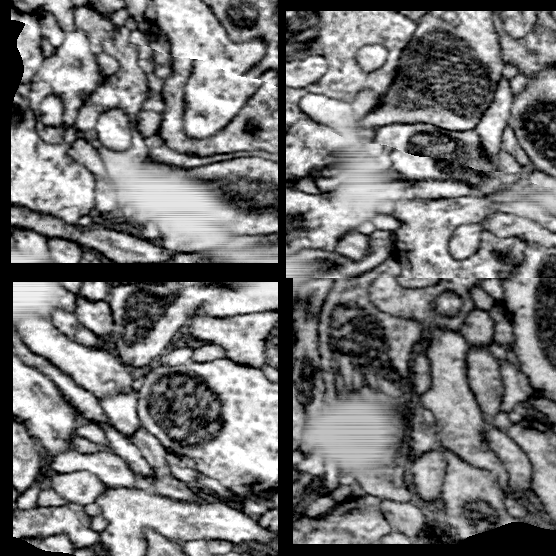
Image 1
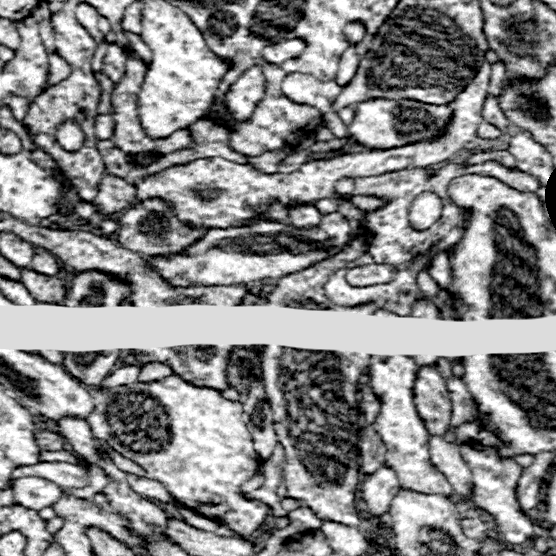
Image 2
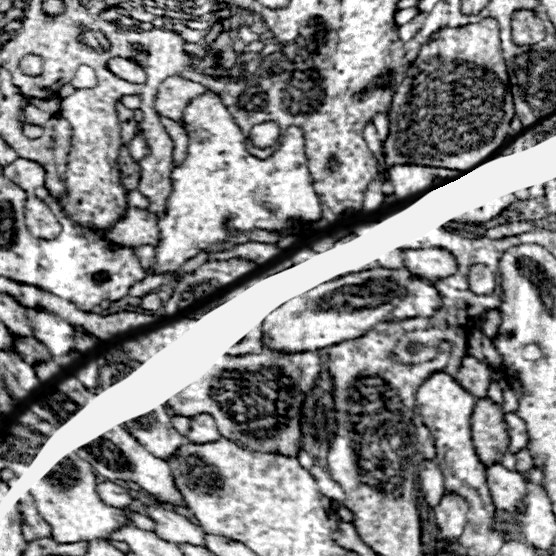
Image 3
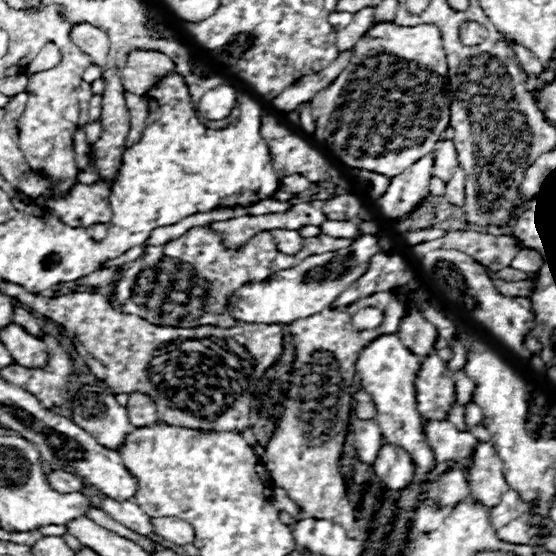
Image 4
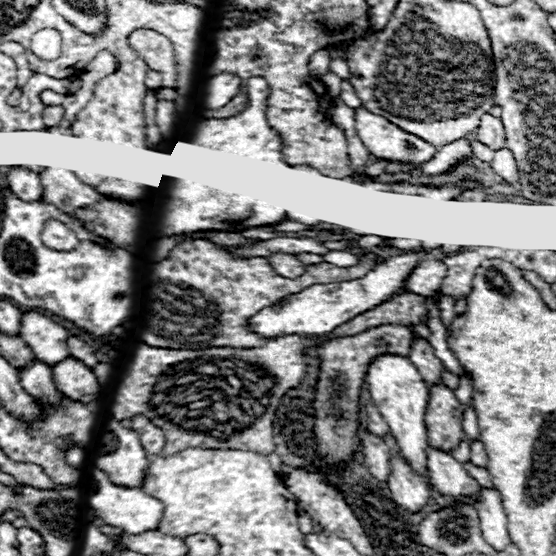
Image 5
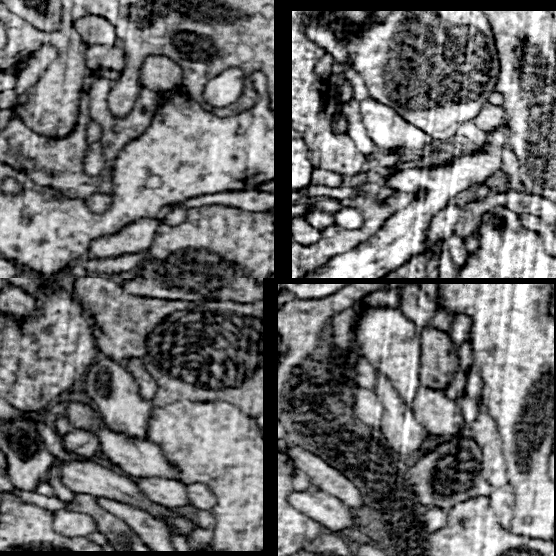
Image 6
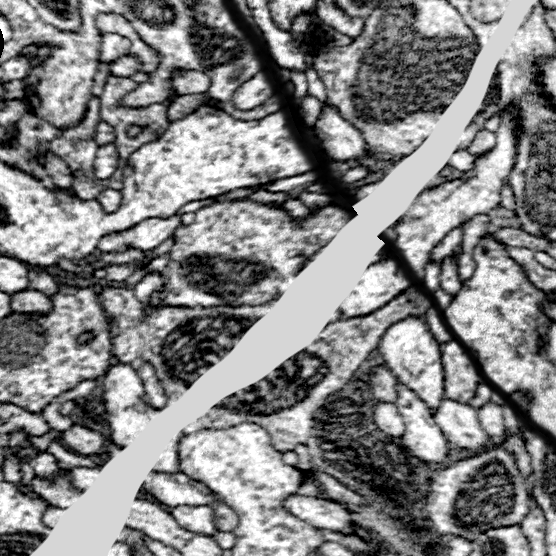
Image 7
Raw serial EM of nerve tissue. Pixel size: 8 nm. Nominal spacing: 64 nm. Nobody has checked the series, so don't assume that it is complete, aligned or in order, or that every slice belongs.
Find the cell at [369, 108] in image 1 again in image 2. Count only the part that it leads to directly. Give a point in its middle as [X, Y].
[347, 71]

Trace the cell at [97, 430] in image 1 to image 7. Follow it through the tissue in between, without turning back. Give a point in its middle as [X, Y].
[82, 440]

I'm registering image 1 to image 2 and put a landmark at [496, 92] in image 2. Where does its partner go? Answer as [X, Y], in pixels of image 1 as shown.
[511, 117]

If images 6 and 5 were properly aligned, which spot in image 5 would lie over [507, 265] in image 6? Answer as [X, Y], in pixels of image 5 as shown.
[499, 321]

